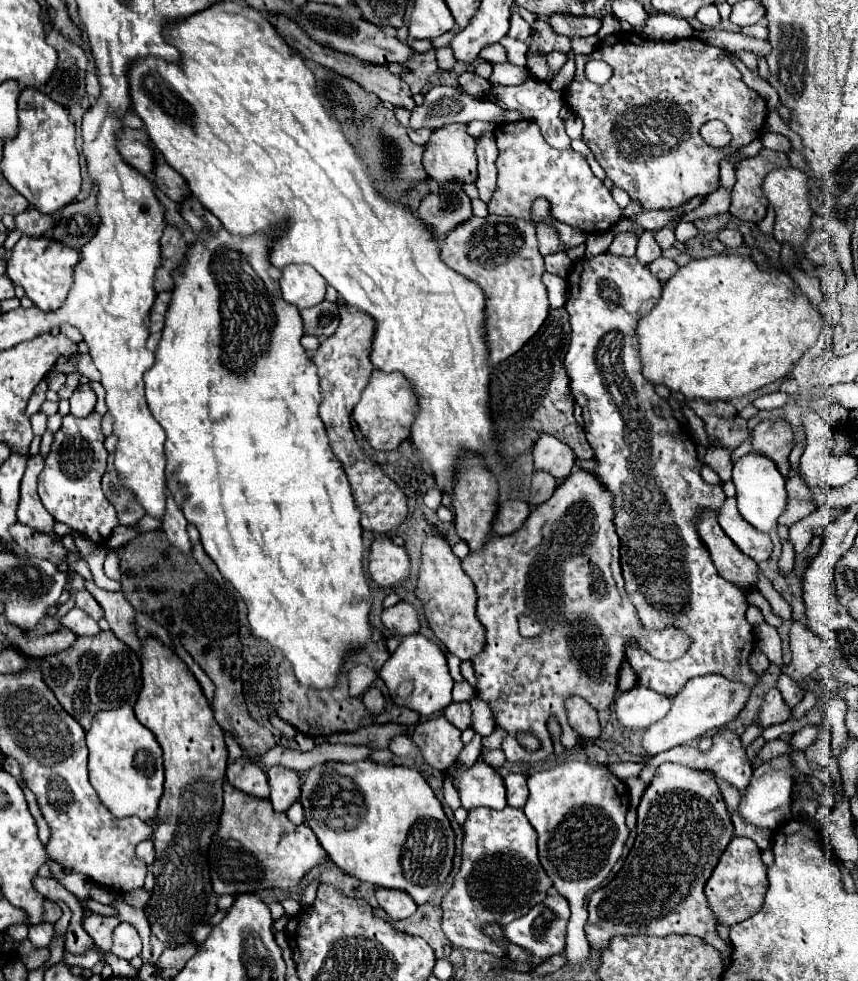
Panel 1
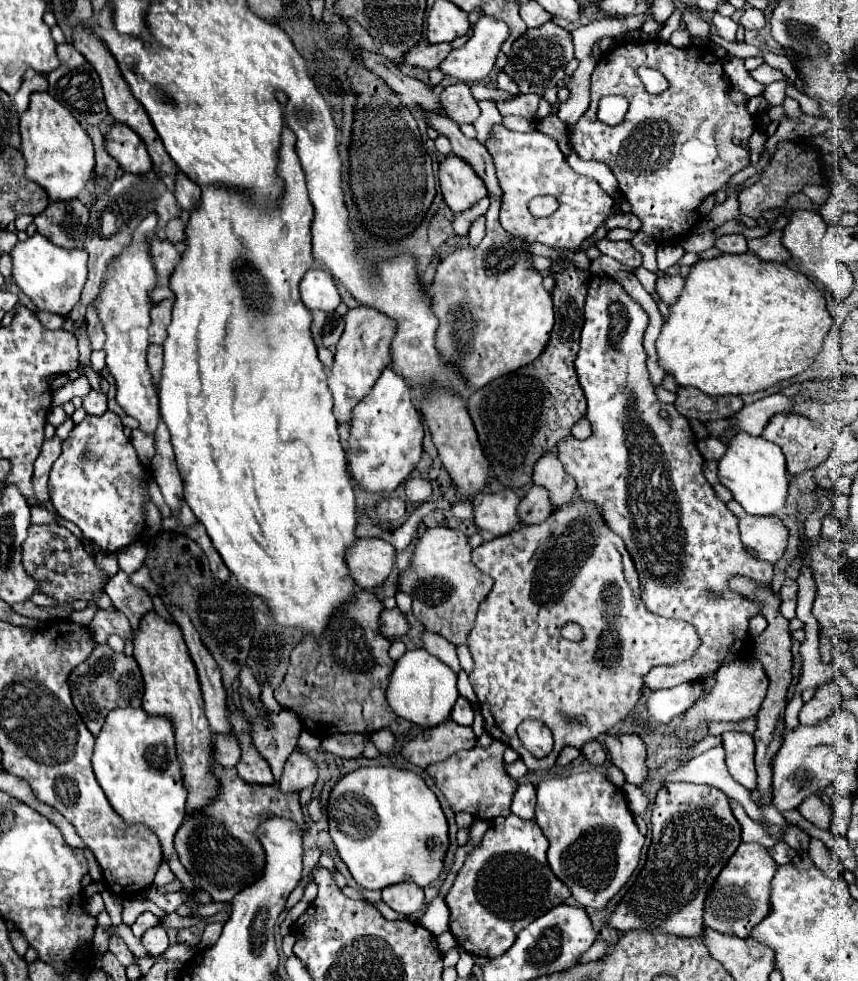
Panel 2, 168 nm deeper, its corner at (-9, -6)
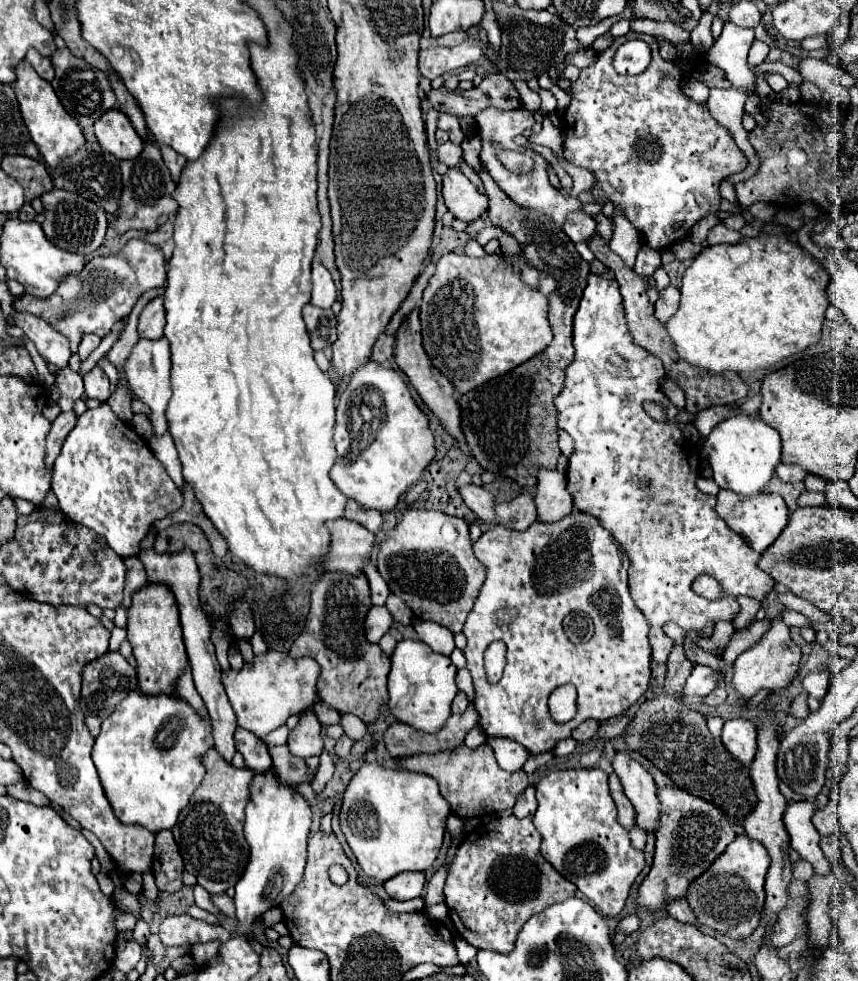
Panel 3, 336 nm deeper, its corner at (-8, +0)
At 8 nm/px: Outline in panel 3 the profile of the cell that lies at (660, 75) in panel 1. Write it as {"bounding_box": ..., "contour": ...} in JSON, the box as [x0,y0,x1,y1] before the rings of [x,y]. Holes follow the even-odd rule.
{"bounding_box":[563,31,747,251],"contour":[[[629,31],[627,37],[615,37],[613,43],[603,53],[599,53],[593,65],[581,69],[579,79],[571,83],[571,91],[571,105],[563,113],[565,159],[575,163],[577,167],[589,169],[595,175],[597,183],[589,189],[593,199],[599,203],[611,201],[613,205],[619,205],[623,209],[623,215],[643,235],[645,245],[655,251],[661,251],[675,241],[687,239],[691,227],[699,219],[717,213],[721,203],[719,183],[725,177],[747,167],[747,159],[735,145],[729,131],[709,115],[705,105],[697,105],[683,95],[681,71],[673,63],[661,59],[657,43],[651,35]],[[625,39],[641,39],[651,47],[653,59],[645,73],[635,77],[615,73],[611,59],[617,47],[625,43]]]}

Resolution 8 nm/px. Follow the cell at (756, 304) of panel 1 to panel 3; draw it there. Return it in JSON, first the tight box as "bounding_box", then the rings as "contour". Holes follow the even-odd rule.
{"bounding_box":[665,231,829,373],"contour":[[[761,231],[757,237],[745,237],[745,239],[741,239],[741,243],[735,243],[735,245],[707,245],[707,247],[701,249],[701,253],[691,263],[691,267],[685,271],[685,275],[681,279],[681,307],[669,319],[665,329],[671,337],[671,341],[675,343],[677,353],[685,361],[689,361],[697,367],[703,367],[703,369],[713,371],[713,373],[723,373],[723,371],[745,373],[745,371],[763,369],[767,365],[775,365],[777,361],[793,355],[793,353],[799,353],[799,351],[807,349],[809,345],[813,345],[821,339],[821,325],[825,321],[825,309],[829,307],[827,285],[829,285],[829,275],[827,275],[825,267],[817,259],[813,259],[805,249],[801,249],[795,241],[791,241],[785,233],[763,233]]]}

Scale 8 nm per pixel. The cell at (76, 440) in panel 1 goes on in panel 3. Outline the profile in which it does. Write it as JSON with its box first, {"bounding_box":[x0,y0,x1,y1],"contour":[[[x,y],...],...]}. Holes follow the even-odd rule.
{"bounding_box":[51,403,183,557],"contour":[[[107,403],[97,409],[87,409],[77,427],[67,435],[61,455],[55,459],[55,473],[51,483],[53,493],[59,499],[61,511],[75,523],[93,529],[103,535],[111,549],[121,557],[139,555],[139,543],[147,535],[153,521],[167,517],[183,505],[183,495],[177,485],[171,481],[163,465],[155,459],[149,445],[127,425],[123,423]]]}

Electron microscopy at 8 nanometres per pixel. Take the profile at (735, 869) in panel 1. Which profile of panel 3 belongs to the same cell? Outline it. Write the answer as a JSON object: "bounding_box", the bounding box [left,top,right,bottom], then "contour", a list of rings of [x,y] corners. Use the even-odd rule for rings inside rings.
{"bounding_box":[687,835,769,939],"contour":[[[737,835],[735,841],[725,849],[725,853],[719,855],[713,861],[713,865],[689,885],[687,901],[689,901],[689,907],[693,909],[693,913],[697,915],[697,921],[729,939],[747,939],[761,923],[761,911],[765,907],[763,883],[765,883],[767,869],[769,869],[769,855],[767,855],[765,847],[761,843],[749,839],[747,835]]]}

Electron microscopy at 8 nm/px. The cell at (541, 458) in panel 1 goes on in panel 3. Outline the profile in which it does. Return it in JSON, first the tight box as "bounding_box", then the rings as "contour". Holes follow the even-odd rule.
{"bounding_box":[535,469,573,523],"contour":[[[549,469],[539,471],[535,507],[537,507],[537,521],[541,523],[555,523],[571,513],[573,499],[567,491],[565,475]]]}

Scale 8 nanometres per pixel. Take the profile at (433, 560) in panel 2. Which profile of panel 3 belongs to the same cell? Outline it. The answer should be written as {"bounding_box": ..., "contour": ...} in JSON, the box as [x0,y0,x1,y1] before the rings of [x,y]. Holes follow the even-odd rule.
{"bounding_box":[377,509,485,633],"contour":[[[409,509],[381,539],[377,569],[391,593],[401,597],[419,619],[435,621],[459,633],[479,595],[485,569],[471,549],[469,525],[453,515],[431,509]]]}

